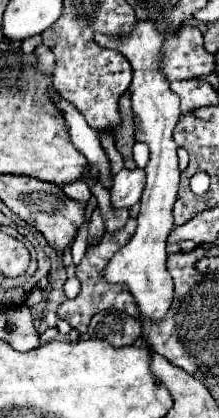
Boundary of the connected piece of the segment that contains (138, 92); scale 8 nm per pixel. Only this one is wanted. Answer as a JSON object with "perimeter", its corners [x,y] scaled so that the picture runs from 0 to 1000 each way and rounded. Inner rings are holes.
{"perimeter":[[[626,53],[616,72],[589,91],[553,100],[534,91],[489,91],[479,81],[443,81],[434,96],[461,110],[534,115],[580,134],[607,158],[607,196],[598,196],[598,244],[616,273],[616,335],[671,340],[689,359],[689,378],[662,397],[671,440],[635,483],[635,517],[626,517],[626,550],[607,569],[553,589],[525,612],[489,627],[470,646],[470,670],[498,684],[580,684],[607,703],[616,727],[644,746],[653,766],[735,770],[781,732],[790,718],[790,665],[753,641],[763,603],[753,603],[753,565],[799,541],[790,536],[790,488],[808,478],[817,450],[817,397],[808,397],[808,344],[790,335],[790,311],[817,292],[817,239],[772,215],[772,196],[726,172],[726,139],[735,139],[735,105],[763,77],[717,77],[680,53]]]}

